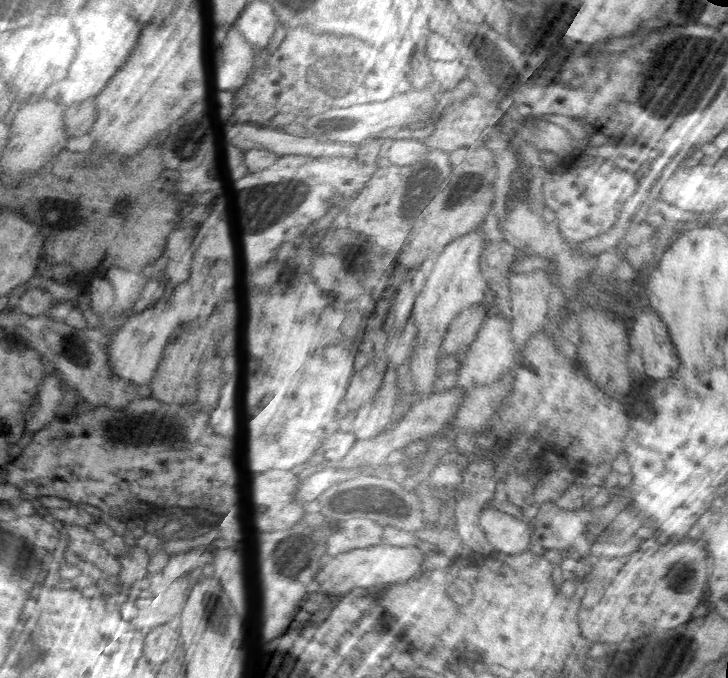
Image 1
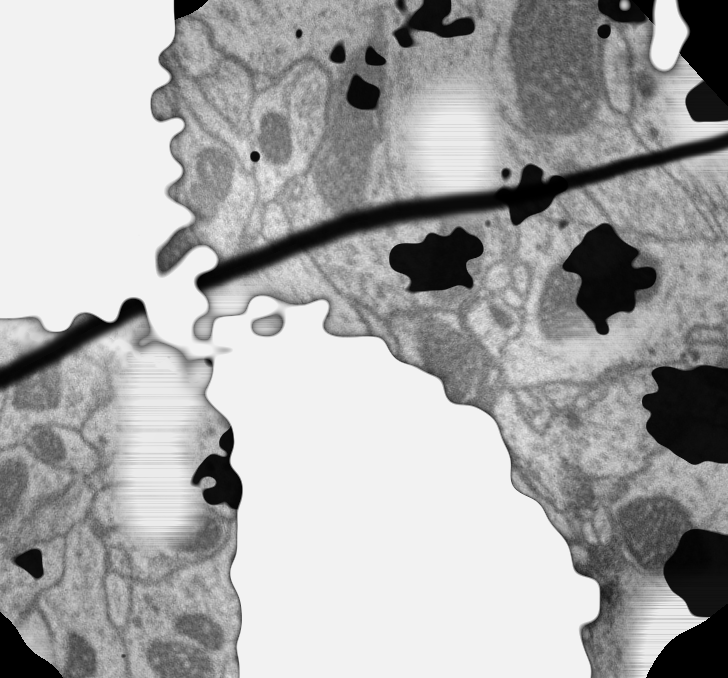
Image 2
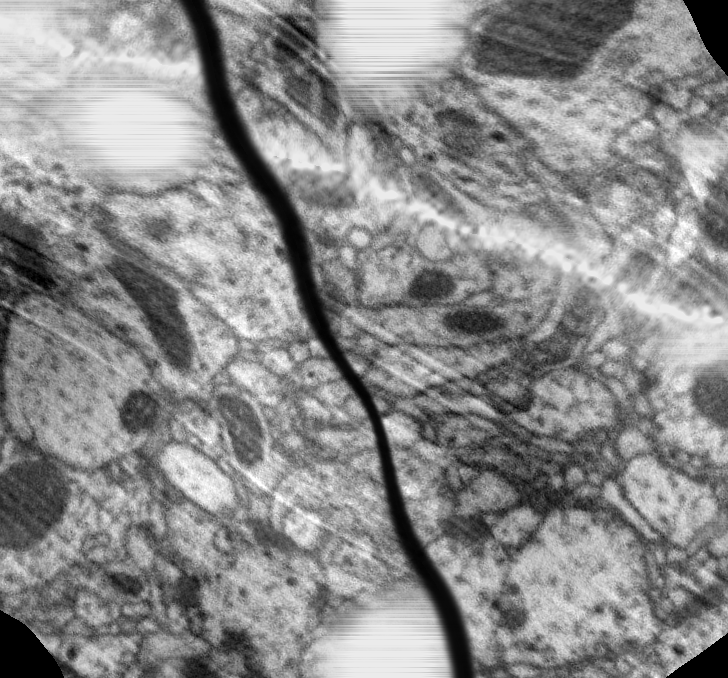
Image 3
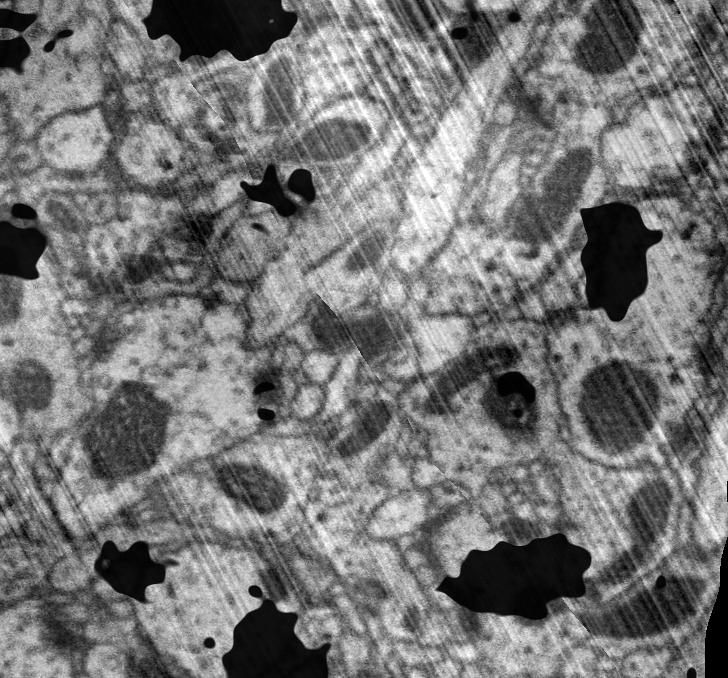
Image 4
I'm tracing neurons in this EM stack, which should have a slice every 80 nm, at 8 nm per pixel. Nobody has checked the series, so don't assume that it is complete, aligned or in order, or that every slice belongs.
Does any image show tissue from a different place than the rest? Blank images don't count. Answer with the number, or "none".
2

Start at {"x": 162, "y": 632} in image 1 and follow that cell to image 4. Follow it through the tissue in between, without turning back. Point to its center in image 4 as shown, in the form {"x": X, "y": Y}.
{"x": 108, "y": 666}

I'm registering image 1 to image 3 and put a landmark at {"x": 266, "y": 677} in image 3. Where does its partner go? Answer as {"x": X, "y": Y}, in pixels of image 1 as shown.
{"x": 574, "y": 665}

